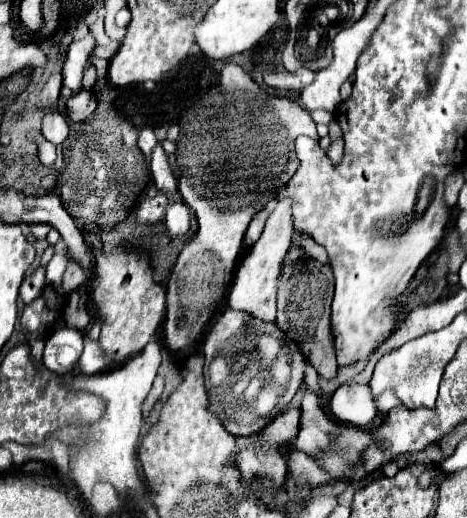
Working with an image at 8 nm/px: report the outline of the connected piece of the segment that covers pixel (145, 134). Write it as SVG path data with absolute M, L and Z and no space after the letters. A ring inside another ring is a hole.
M150 127L140 129L140 135L138 135L138 147L140 147L140 151L142 151L144 155L148 155L148 153L154 149L156 143L158 143L158 141L156 141L154 131L152 131Z

